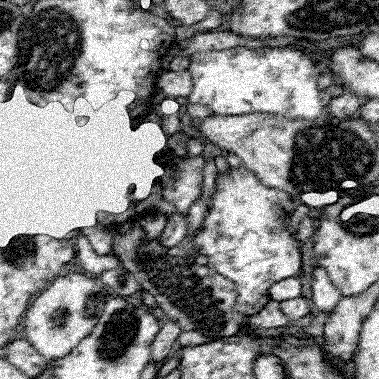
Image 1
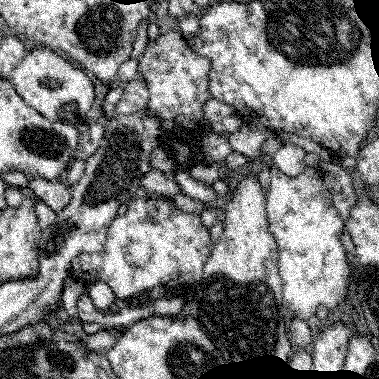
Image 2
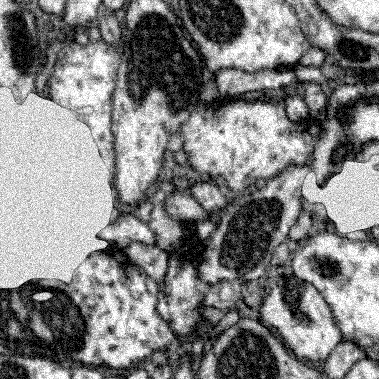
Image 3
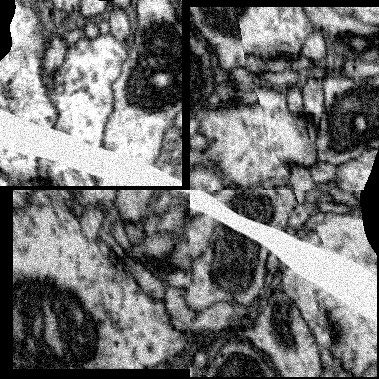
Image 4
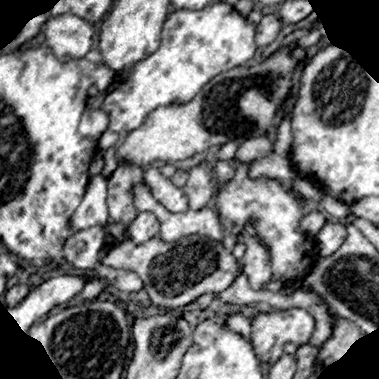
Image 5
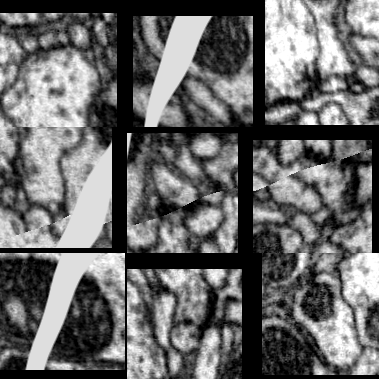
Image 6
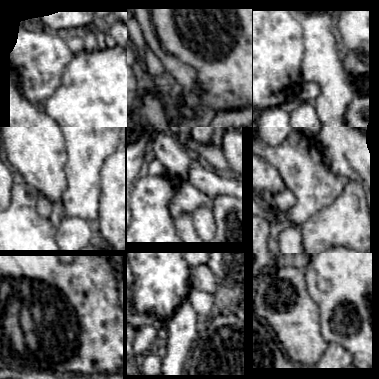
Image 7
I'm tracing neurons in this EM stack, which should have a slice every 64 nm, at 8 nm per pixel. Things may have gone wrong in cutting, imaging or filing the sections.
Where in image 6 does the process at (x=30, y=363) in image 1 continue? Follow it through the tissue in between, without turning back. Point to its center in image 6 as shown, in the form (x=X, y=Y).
(x=373, y=362)

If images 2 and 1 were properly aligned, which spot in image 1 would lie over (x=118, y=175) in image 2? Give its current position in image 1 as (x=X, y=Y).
(x=163, y=263)

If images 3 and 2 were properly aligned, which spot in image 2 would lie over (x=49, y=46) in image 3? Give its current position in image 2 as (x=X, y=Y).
(x=354, y=304)

